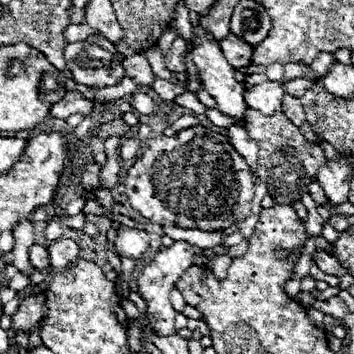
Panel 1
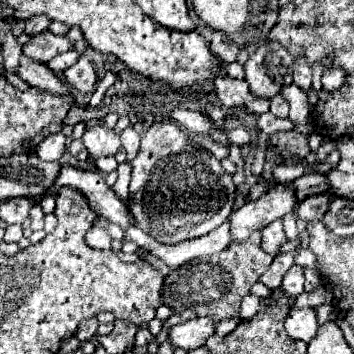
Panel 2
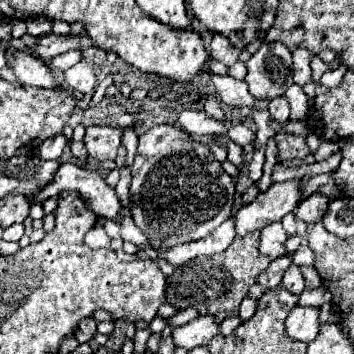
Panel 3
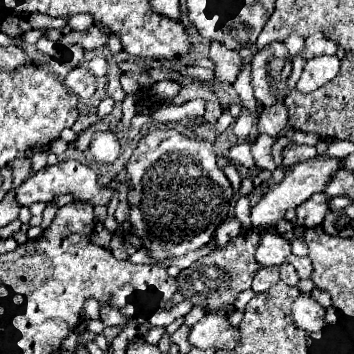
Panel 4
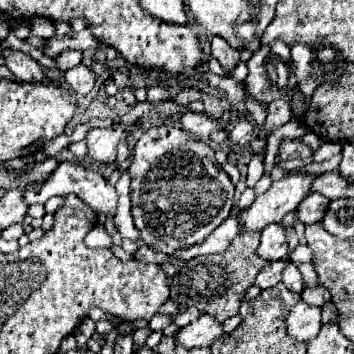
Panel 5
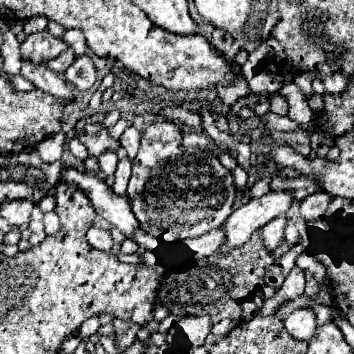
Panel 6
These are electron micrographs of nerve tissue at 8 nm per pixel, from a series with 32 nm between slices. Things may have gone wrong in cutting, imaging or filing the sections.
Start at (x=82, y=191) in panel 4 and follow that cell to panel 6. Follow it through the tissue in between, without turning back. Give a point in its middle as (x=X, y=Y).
(x=117, y=210)

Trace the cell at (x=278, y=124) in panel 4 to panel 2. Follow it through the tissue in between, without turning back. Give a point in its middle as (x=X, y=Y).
(x=280, y=109)

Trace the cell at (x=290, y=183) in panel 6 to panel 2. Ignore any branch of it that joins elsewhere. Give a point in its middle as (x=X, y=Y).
(x=308, y=185)

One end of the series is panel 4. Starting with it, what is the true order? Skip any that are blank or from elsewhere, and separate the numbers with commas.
4, 1, 5, 3, 2, 6

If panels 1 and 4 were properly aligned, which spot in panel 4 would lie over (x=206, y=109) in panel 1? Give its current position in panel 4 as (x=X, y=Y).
(x=249, y=191)

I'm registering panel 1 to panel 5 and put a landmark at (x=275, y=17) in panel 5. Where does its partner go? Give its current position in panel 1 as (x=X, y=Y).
(x=41, y=48)

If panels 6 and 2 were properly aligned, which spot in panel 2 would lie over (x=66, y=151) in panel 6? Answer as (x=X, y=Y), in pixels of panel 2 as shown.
(x=66, y=151)

